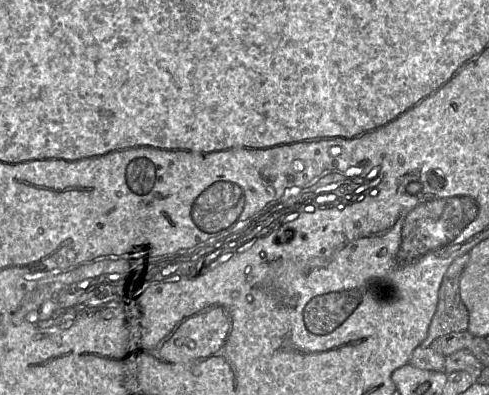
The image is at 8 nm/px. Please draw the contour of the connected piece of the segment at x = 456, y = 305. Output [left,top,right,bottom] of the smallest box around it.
[419,253,469,347]

